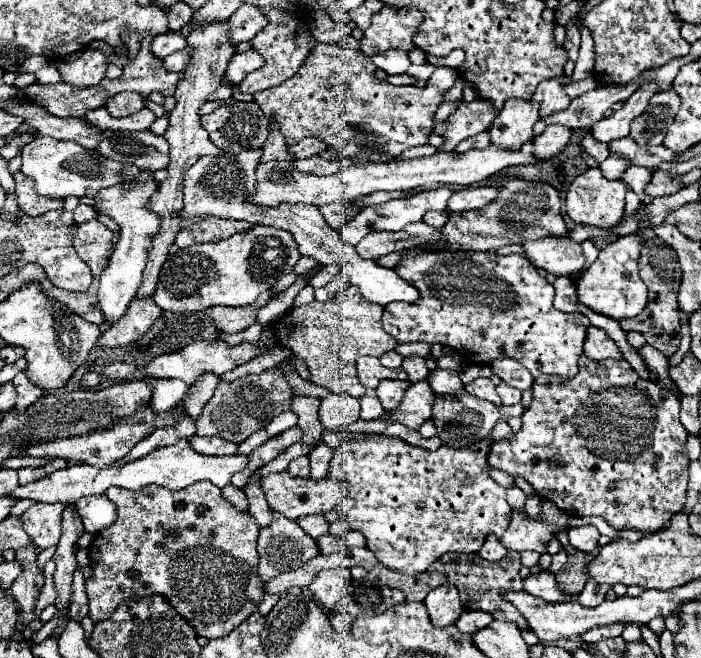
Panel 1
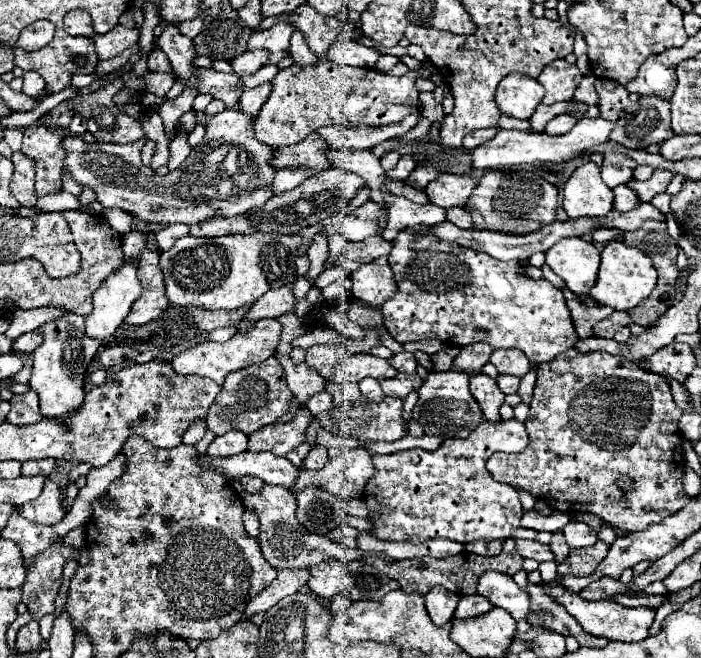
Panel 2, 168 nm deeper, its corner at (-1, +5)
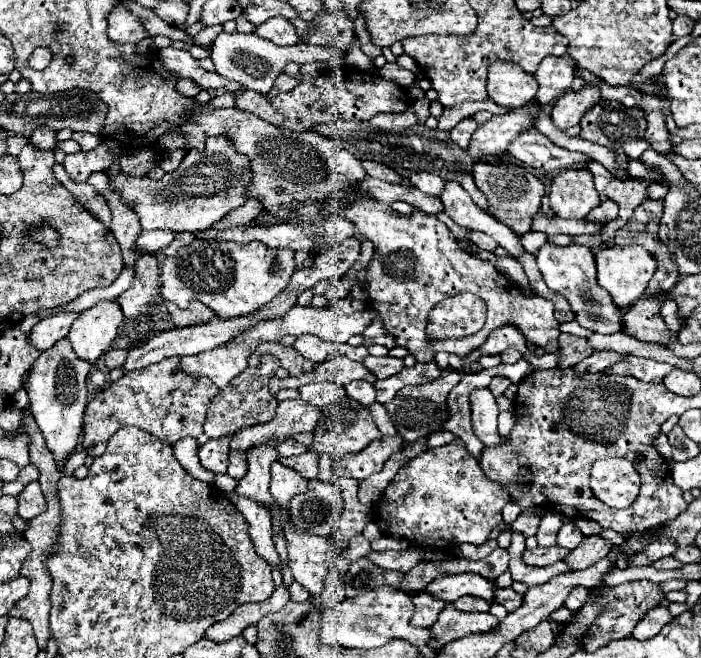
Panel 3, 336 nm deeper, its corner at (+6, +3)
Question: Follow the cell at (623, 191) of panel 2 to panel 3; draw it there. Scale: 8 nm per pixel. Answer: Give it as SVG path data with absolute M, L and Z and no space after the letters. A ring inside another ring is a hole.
M604 200L596 210L590 210L588 220L596 220L596 222L608 222L614 220L618 214L618 206L612 200Z

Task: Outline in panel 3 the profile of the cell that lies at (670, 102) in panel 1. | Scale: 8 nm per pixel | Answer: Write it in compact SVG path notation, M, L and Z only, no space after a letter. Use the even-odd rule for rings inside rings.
M602 98L602 102L596 102L596 106L592 106L592 110L588 110L580 122L582 132L580 138L584 140L592 140L600 146L612 148L612 150L624 150L624 154L628 154L628 158L638 158L644 150L648 150L648 142L644 142L644 130L646 130L646 122L644 122L644 112L636 106L636 108L626 108L620 102L608 102Z

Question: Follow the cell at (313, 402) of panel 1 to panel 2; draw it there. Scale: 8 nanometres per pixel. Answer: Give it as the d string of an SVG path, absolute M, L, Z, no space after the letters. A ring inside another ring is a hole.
M276 353L275 355L278 356L279 362L283 364L287 384L289 384L291 392L297 396L297 400L299 400L301 406L305 406L307 396L313 396L315 392L321 392L323 390L325 378L321 378L315 368L307 366L305 362L295 364L291 360L291 356L279 356Z

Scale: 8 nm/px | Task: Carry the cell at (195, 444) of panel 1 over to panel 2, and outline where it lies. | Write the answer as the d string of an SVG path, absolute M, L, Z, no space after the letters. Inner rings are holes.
M227 432L225 436L217 436L211 446L207 448L207 454L211 458L227 458L235 456L247 450L247 436L243 432Z

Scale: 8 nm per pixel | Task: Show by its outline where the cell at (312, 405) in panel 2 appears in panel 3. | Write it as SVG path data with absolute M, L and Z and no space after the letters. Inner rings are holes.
M322 382L322 384L306 384L300 390L300 396L304 402L312 404L312 406L328 406L328 404L336 404L342 400L344 396L344 388L336 386L332 382Z

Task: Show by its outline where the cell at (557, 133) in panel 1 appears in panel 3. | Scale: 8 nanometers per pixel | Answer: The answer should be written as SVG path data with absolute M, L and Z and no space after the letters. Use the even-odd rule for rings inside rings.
M584 86L580 92L568 92L560 96L550 112L550 118L558 130L568 130L576 126L584 112L600 100L600 90L594 86Z

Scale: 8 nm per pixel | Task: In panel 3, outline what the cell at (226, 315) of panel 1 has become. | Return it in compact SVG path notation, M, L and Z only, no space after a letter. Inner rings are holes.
M166 302L166 306L168 306L168 312L170 312L174 324L180 328L200 324L200 322L210 322L212 318L216 318L216 314L212 314L212 310L208 310L208 306L204 306L200 302L192 302L186 310L180 310L176 304L170 304L170 302Z

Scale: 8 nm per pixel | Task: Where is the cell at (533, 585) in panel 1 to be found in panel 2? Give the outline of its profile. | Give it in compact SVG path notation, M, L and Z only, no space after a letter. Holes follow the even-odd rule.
M557 582L539 584L539 586L549 596L553 596L555 602L563 604L567 608L567 612L575 620L579 620L583 630L593 634L593 636L601 636L607 640L619 640L619 642L639 642L639 640L645 640L649 636L649 628L655 620L655 608L625 608L625 606L621 606L617 602L609 602L609 600L587 602L587 600L579 598L579 594L569 594L565 588L557 588Z

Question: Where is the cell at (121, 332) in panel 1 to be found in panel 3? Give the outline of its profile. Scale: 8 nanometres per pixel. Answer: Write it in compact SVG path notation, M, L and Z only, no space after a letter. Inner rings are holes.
M152 254L140 256L136 260L136 274L132 286L120 294L120 308L128 320L136 320L150 308L160 294L160 276L158 276L158 260Z

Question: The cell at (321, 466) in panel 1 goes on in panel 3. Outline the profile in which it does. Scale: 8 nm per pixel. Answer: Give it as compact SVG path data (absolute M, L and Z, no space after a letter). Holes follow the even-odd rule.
M306 450L304 454L298 454L292 458L280 458L280 462L284 466L296 470L298 474L302 474L308 480L318 476L318 454L312 454L312 450Z

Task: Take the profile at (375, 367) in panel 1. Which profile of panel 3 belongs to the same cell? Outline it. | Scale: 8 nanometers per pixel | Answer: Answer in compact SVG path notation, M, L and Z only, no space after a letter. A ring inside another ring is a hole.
M330 356L324 362L316 364L312 372L308 372L300 378L292 378L292 380L288 378L286 386L290 386L290 382L294 382L294 380L296 380L296 386L290 386L290 388L300 388L308 382L336 382L336 384L346 386L348 382L358 380L358 378L376 382L376 376L370 370L366 370L366 366L362 362L352 362L346 356Z

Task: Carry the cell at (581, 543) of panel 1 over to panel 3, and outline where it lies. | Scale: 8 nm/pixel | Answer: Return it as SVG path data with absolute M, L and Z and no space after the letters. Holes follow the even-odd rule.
M572 522L562 524L560 532L558 532L558 546L566 548L566 550L574 550L580 542L582 542L584 534L578 530L578 526L574 526Z

